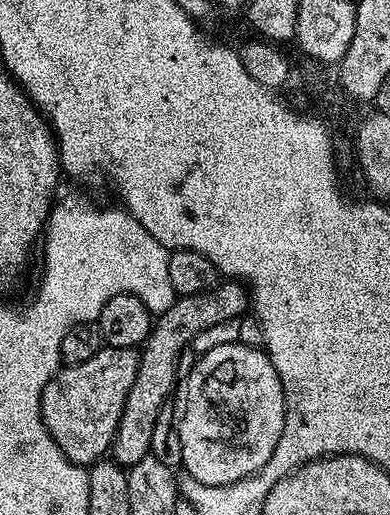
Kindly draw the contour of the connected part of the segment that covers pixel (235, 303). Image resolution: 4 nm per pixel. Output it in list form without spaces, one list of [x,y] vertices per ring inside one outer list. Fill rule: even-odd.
[[[225,279],[216,286],[215,291],[196,293],[193,297],[178,297],[169,304],[154,320],[149,337],[139,349],[139,367],[135,375],[135,383],[131,383],[131,391],[125,400],[123,415],[119,419],[119,427],[111,446],[112,460],[122,467],[139,463],[139,459],[150,456],[151,431],[155,431],[155,419],[159,419],[159,411],[166,408],[169,396],[174,396],[177,381],[177,360],[181,352],[196,339],[200,333],[229,321],[240,315],[244,309],[250,308],[251,301],[247,289],[236,279]]]

